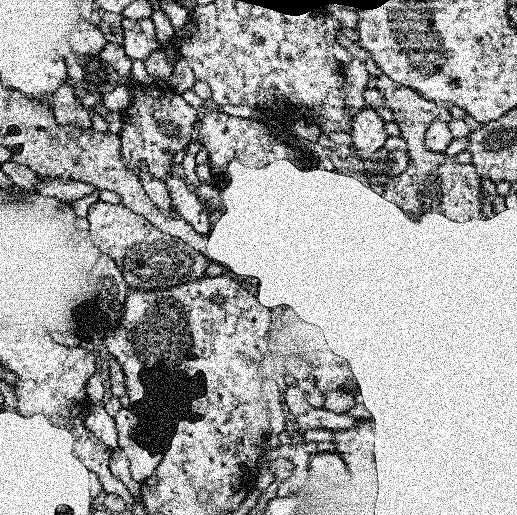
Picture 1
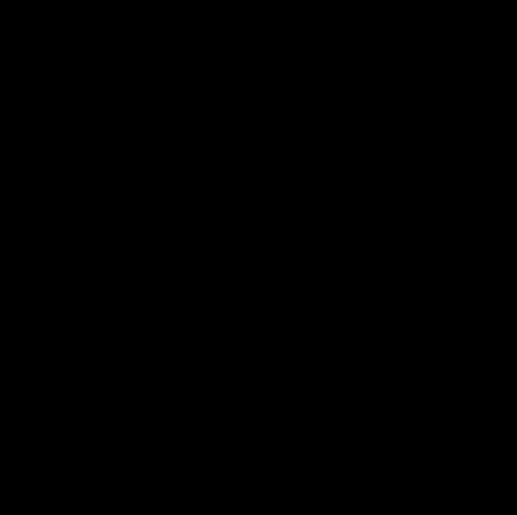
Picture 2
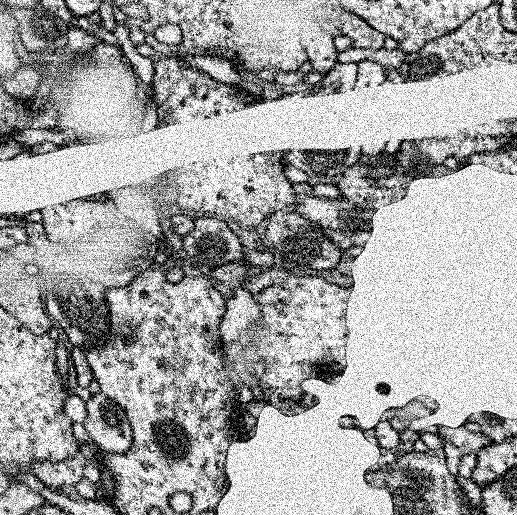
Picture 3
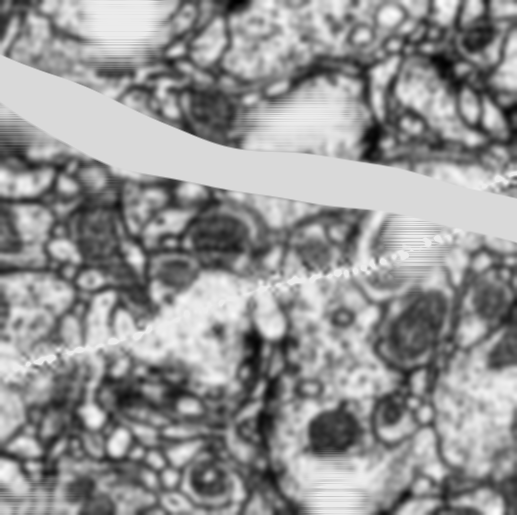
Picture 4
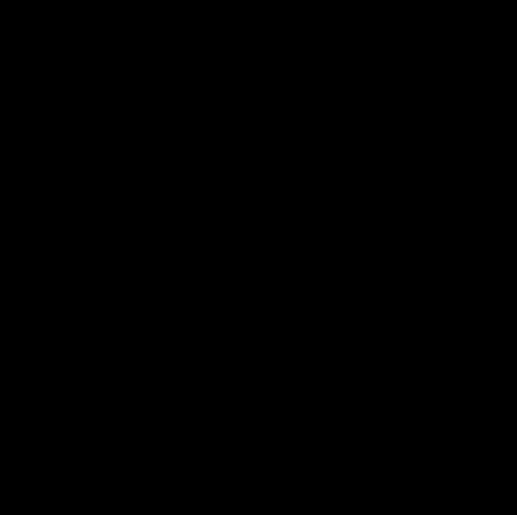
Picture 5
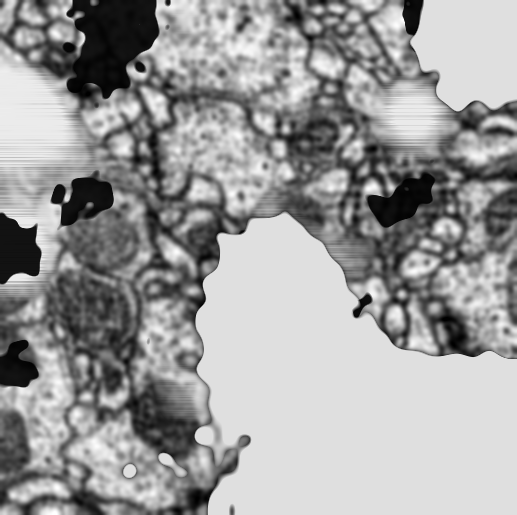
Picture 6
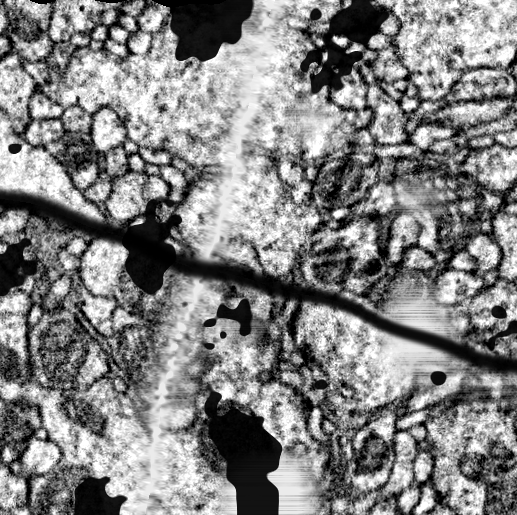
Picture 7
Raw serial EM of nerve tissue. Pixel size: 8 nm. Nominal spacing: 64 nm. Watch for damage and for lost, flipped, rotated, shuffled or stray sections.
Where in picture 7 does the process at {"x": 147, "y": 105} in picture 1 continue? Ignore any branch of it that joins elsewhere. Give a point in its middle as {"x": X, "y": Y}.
{"x": 131, "y": 196}

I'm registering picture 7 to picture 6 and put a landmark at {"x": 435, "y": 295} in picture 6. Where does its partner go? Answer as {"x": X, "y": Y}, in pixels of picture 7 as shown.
{"x": 481, "y": 314}

